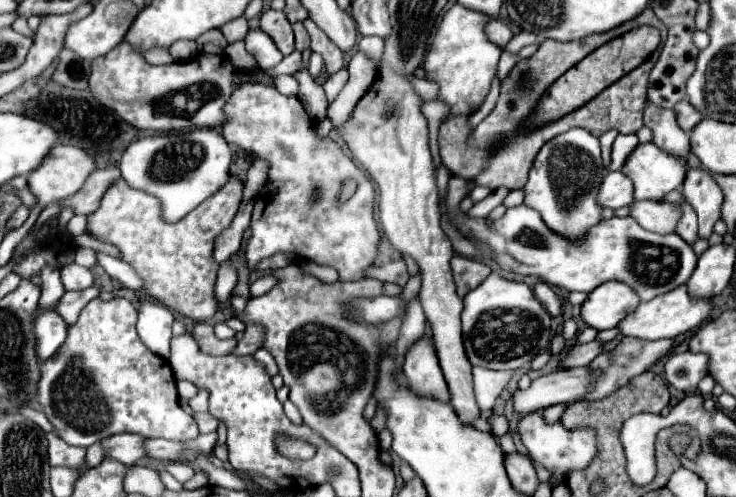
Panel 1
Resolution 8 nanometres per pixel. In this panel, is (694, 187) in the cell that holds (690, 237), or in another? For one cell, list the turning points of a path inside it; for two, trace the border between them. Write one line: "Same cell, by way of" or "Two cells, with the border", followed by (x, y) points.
Two cells, with the border (684, 199), (686, 202), (689, 202), (694, 207), (695, 213), (697, 214), (699, 222), (698, 239)

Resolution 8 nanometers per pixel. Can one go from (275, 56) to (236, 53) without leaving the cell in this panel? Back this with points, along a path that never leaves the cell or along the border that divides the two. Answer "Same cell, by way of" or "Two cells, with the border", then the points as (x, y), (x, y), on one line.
Two cells, with the border (244, 41), (246, 50), (250, 54), (252, 54), (252, 56), (254, 56), (254, 58), (256, 59), (257, 68)

